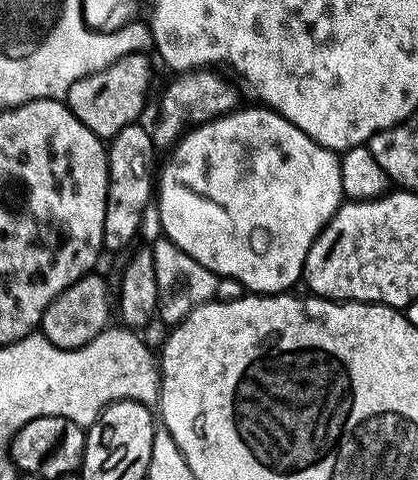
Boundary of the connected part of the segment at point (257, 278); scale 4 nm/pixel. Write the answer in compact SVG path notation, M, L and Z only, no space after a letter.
M238 107L232 113L225 113L214 121L204 121L202 125L194 125L184 137L179 138L177 144L168 150L169 158L165 162L164 160L160 162L159 172L155 177L155 209L157 205L157 217L161 220L160 232L168 241L175 243L179 251L187 251L191 259L203 263L203 267L217 274L218 278L239 279L239 283L243 283L243 287L250 294L268 295L292 290L294 288L292 285L302 280L307 251L311 251L317 236L325 230L337 208L342 205L345 192L343 191L341 159L334 150L315 143L311 135L303 135L303 131L295 127L295 123L283 119L283 115L279 115L274 109L256 108Z

